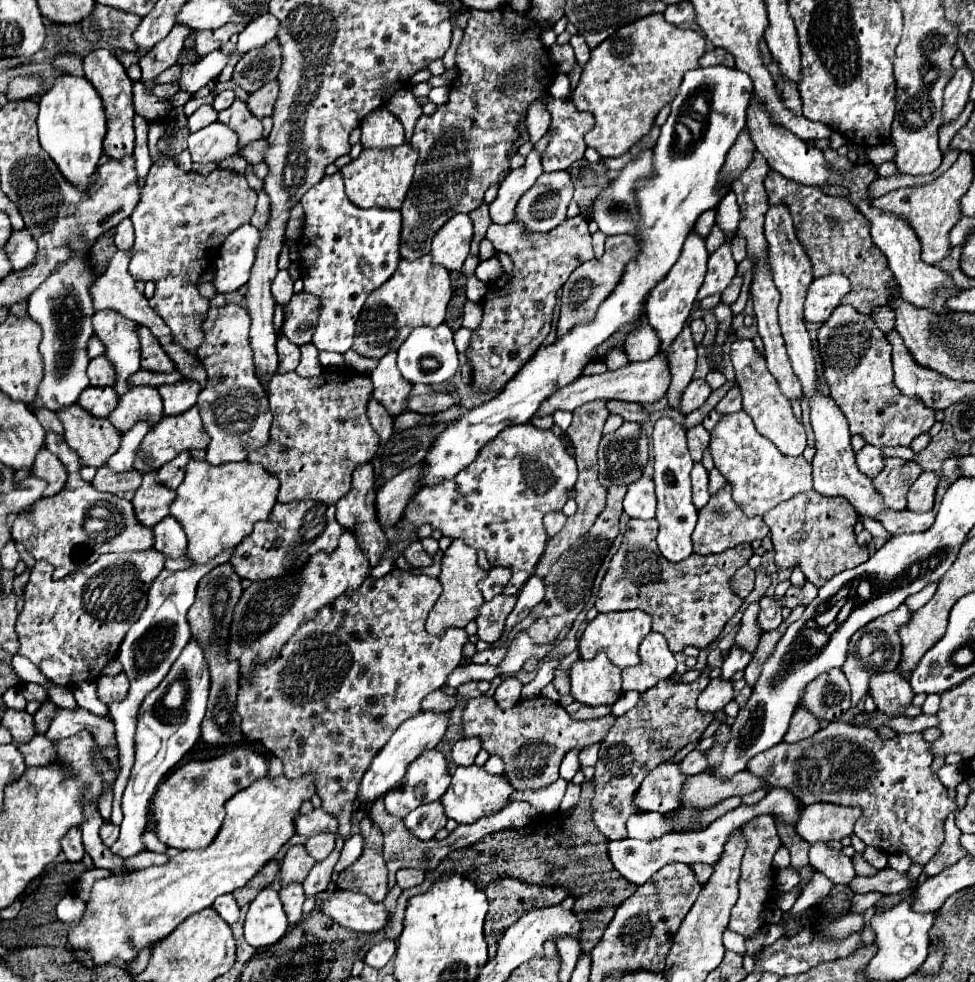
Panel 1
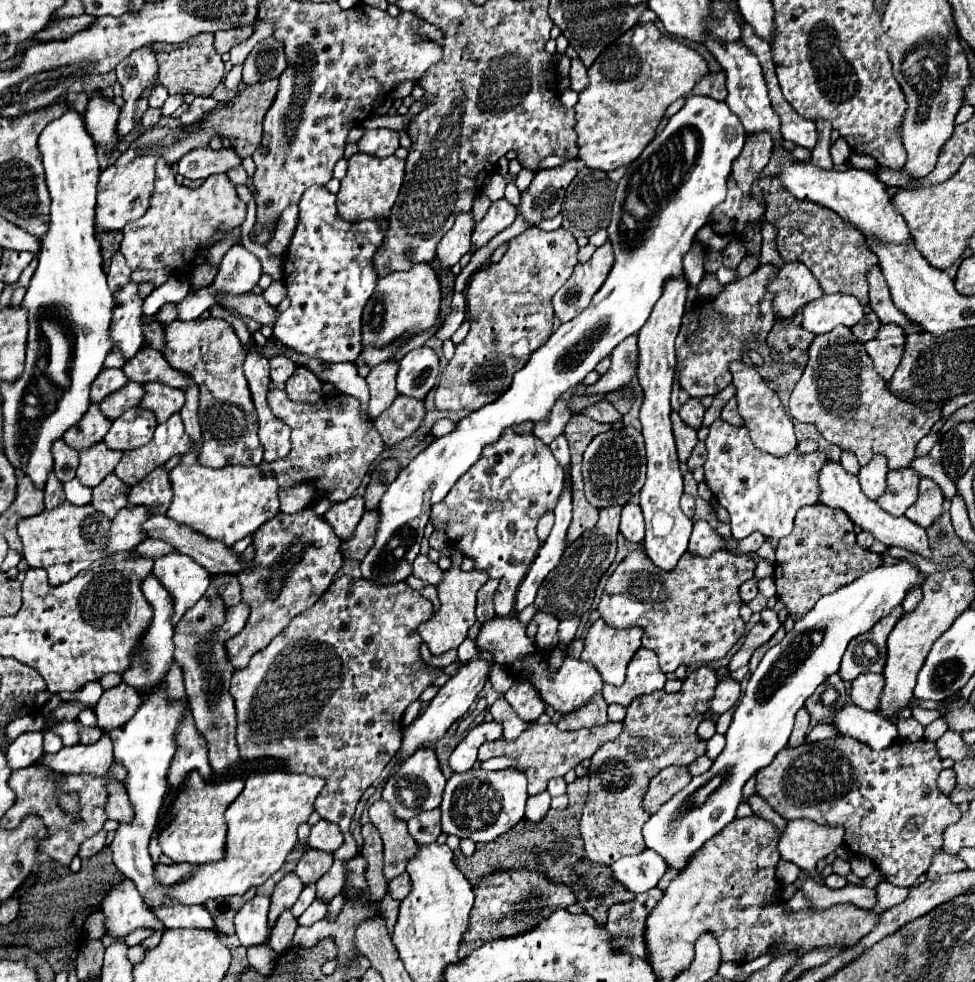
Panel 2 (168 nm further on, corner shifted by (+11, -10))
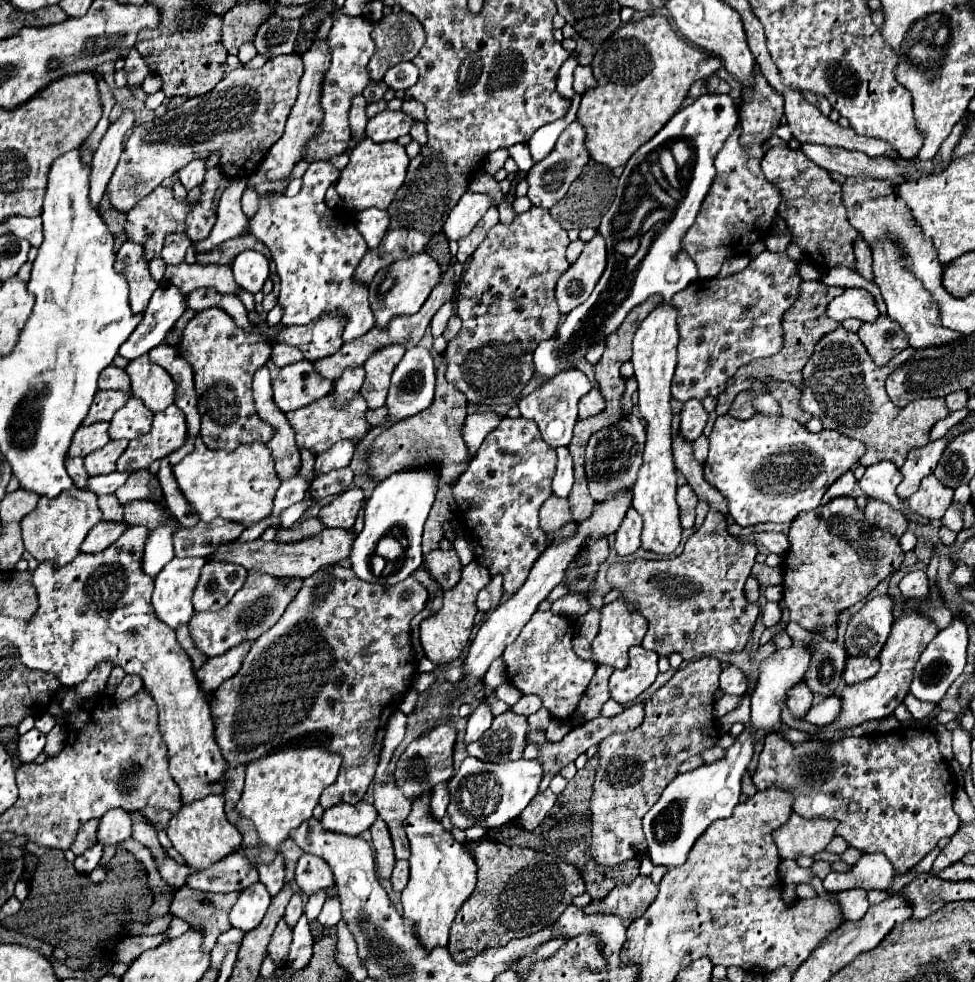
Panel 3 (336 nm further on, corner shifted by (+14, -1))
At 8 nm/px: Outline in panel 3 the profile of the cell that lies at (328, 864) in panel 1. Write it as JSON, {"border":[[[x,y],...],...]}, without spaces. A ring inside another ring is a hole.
{"border":[[[294,893],[292,899],[290,899],[290,903],[288,903],[288,907],[286,907],[286,913],[284,913],[284,919],[286,919],[286,923],[288,923],[290,927],[296,925],[298,917],[302,915],[302,909],[304,909],[304,905],[302,905],[302,895],[300,895],[300,893]]]}

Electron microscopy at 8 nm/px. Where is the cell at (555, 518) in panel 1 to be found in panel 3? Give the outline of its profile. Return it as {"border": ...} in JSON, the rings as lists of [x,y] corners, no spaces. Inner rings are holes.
{"border":[[[552,495],[540,509],[540,529],[546,531],[546,535],[552,535],[550,531],[556,531],[568,521],[572,521],[568,511],[568,499],[558,499]]]}

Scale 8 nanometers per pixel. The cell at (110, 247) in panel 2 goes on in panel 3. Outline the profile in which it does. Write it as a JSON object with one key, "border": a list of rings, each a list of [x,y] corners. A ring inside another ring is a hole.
{"border":[[[104,195],[104,199],[102,199],[102,203],[100,203],[98,211],[102,213],[102,219],[106,221],[106,225],[108,225],[110,233],[114,235],[114,247],[118,249],[118,247],[120,247],[120,245],[126,241],[126,235],[124,235],[126,215],[124,215],[124,213],[114,211],[114,209],[110,207],[110,201],[108,201],[108,197],[106,197],[106,195]]]}

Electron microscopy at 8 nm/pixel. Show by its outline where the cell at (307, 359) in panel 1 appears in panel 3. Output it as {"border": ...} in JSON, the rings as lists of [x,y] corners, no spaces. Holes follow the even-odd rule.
{"border":[[[298,361],[280,369],[272,383],[274,401],[282,411],[292,411],[328,395],[332,381],[316,373],[310,361]]]}

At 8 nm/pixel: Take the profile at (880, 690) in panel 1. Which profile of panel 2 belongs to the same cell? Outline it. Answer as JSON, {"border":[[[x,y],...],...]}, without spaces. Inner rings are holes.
{"border":[[[861,674],[851,682],[851,700],[863,710],[877,712],[879,694],[885,686],[883,674]]]}

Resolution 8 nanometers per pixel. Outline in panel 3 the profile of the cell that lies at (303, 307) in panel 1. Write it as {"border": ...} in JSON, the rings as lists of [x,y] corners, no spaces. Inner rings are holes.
{"border":[[[198,263],[168,265],[164,281],[176,285],[186,295],[202,287],[212,287],[222,295],[238,295],[240,289],[228,265],[198,265]]]}

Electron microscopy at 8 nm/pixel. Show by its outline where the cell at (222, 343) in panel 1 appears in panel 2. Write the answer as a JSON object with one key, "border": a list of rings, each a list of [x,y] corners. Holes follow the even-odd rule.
{"border":[[[221,318],[181,322],[173,320],[165,328],[167,362],[189,374],[199,386],[199,422],[203,430],[203,448],[199,462],[211,468],[229,464],[257,466],[263,462],[263,446],[257,438],[257,416],[251,400],[249,384],[243,374],[245,350],[231,324]]]}

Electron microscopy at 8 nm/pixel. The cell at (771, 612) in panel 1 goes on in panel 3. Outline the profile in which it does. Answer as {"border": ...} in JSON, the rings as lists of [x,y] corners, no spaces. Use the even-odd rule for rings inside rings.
{"border":[[[766,603],[766,607],[762,609],[762,615],[760,615],[760,619],[762,619],[764,627],[776,625],[776,623],[780,621],[780,617],[782,617],[782,611],[780,611],[778,603]]]}

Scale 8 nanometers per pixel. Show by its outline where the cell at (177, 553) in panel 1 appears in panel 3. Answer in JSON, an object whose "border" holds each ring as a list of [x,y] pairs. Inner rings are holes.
{"border":[[[174,557],[158,575],[152,595],[156,617],[168,627],[176,629],[180,623],[188,623],[194,615],[192,591],[206,559],[202,557]]]}

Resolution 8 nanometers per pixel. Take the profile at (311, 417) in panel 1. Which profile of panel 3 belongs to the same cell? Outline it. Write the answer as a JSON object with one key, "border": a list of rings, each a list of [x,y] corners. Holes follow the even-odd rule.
{"border":[[[326,395],[324,399],[318,399],[306,407],[300,407],[296,411],[288,411],[286,417],[296,433],[296,445],[298,449],[308,449],[312,455],[320,455],[332,449],[332,445],[340,441],[354,441],[358,447],[372,431],[372,425],[366,423],[366,411],[368,403],[362,395],[356,395],[356,399],[348,399],[344,407],[336,407],[336,395]]]}

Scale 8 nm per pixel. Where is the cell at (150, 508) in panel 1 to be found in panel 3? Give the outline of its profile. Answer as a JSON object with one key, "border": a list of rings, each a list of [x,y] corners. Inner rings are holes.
{"border":[[[100,521],[90,533],[88,537],[84,539],[82,543],[82,551],[84,553],[100,553],[104,551],[106,547],[110,547],[124,531],[128,529],[128,525],[124,521],[120,523],[106,523],[106,521]]]}

